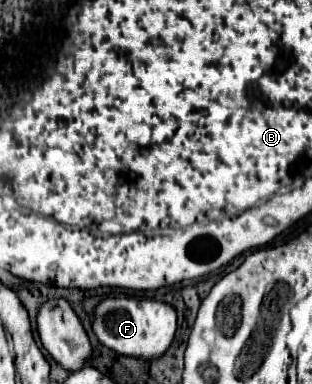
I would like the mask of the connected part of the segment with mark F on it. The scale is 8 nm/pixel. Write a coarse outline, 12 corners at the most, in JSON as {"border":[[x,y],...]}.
{"border":[[107,298],[93,332],[123,356],[155,360],[177,330],[175,308]]}

